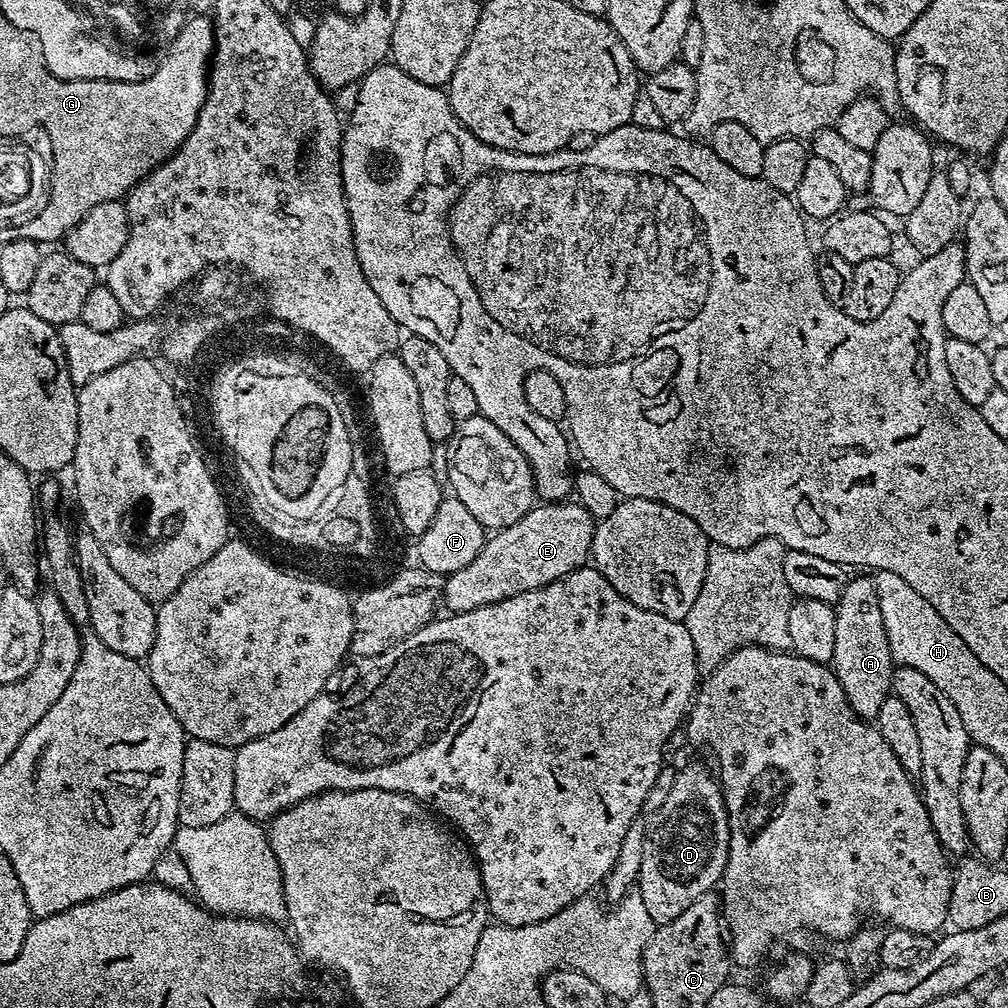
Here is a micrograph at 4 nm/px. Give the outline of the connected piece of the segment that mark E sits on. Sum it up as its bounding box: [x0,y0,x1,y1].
[442,502,595,614]

